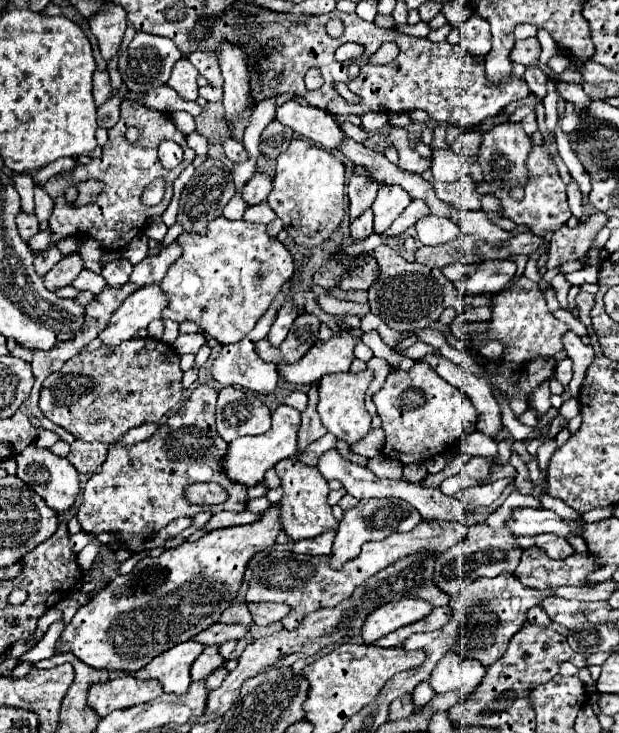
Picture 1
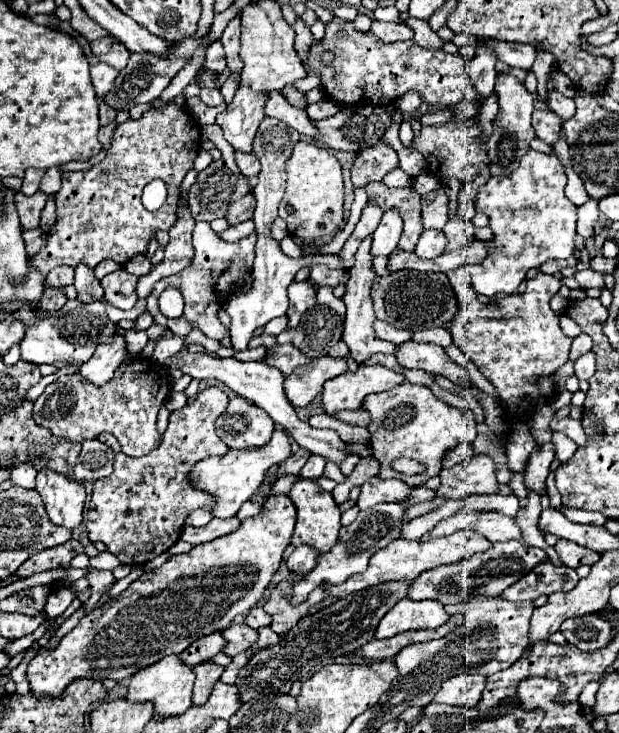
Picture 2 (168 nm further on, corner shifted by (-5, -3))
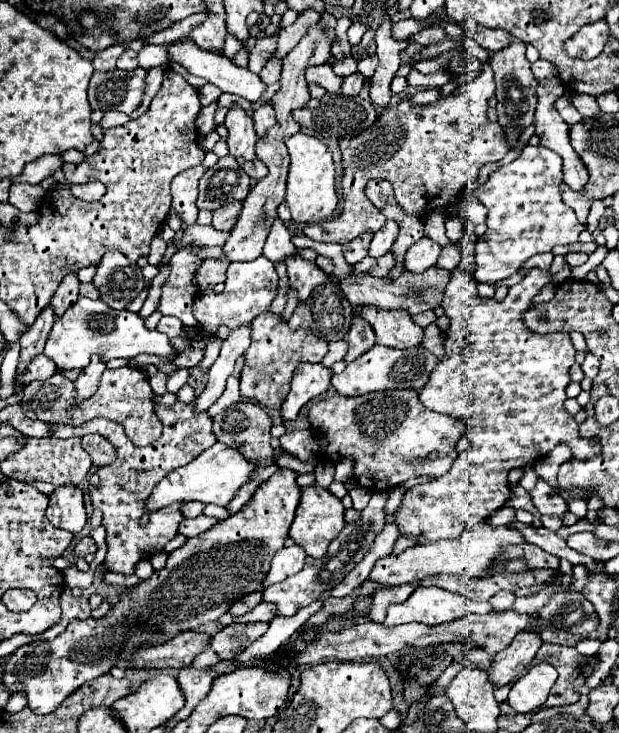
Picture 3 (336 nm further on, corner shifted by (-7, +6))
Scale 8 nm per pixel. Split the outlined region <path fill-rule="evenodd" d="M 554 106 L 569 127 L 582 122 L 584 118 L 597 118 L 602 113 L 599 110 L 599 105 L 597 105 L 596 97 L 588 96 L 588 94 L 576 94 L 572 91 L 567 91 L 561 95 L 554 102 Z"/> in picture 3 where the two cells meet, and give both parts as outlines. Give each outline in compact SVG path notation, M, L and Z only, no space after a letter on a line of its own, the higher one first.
M567 91L567 93L572 96L573 105L584 118L597 118L598 115L601 115L602 111L599 110L596 97L588 96L588 94L576 94L572 91Z
M566 92L554 102L557 113L562 116L563 120L565 120L565 123L567 123L569 127L578 124L578 122L582 122L584 119L583 115L573 105L571 99L572 96Z

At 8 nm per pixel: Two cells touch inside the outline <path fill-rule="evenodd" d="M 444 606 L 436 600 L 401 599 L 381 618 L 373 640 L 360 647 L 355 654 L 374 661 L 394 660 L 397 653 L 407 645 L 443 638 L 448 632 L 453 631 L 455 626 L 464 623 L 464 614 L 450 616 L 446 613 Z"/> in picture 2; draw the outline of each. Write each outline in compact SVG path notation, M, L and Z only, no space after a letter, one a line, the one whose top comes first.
M401 599L381 618L374 639L389 639L405 631L430 630L443 626L450 618L444 606L436 600Z
M464 614L452 615L443 626L430 630L411 630L403 634L394 635L389 639L374 639L360 647L355 654L374 661L394 660L397 653L407 645L422 643L430 640L443 638L448 632L453 631L455 626L464 623Z

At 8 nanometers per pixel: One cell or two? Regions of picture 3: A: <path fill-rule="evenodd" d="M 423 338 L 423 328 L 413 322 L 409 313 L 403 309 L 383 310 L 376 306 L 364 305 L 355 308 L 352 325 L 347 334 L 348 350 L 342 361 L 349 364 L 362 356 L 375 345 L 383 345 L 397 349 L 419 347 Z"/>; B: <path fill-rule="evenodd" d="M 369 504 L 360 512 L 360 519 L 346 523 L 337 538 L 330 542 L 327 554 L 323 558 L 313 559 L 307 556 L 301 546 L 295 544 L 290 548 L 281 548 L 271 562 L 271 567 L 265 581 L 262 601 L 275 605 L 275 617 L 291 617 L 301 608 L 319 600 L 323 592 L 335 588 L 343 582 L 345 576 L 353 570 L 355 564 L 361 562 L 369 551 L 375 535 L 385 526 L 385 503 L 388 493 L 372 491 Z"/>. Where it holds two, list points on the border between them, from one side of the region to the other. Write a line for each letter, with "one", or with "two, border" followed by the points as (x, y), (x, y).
A: two, border (355, 311), (372, 329), (376, 344)
B: two, border (308, 557), (300, 570), (264, 588)

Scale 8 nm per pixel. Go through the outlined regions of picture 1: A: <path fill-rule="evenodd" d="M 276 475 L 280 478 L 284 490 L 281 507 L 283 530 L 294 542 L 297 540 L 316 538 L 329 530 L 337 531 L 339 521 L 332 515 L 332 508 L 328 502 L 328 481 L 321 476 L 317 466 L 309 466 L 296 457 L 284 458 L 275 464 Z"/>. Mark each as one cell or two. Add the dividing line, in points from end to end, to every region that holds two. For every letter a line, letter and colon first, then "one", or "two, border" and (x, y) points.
A: one

